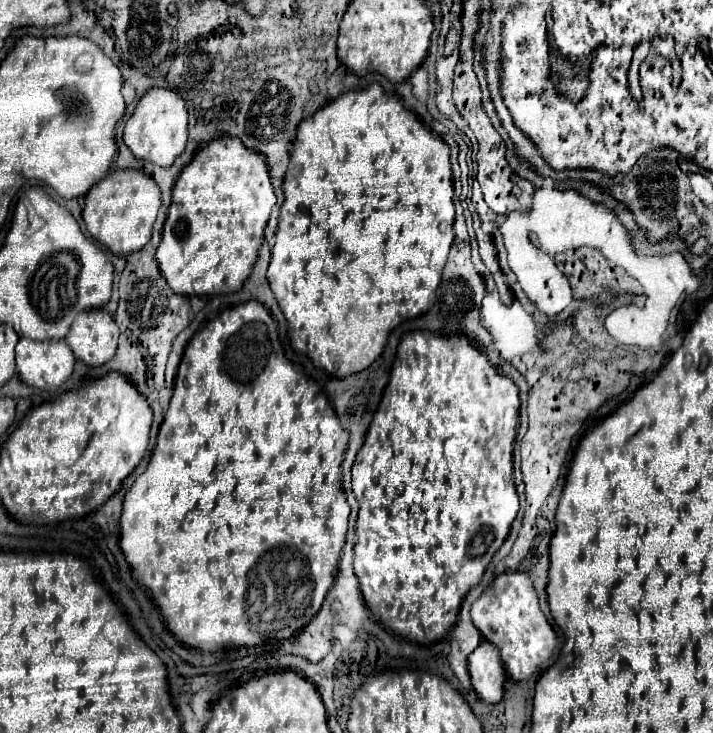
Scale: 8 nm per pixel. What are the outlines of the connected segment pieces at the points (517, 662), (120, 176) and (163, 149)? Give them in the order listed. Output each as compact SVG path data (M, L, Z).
M514 571L498 575L494 583L486 587L484 593L474 601L470 617L482 637L500 651L504 669L514 681L528 679L544 661L552 657L556 649L556 633L540 611L538 595L526 573Z
M114 169L86 193L82 219L88 233L116 255L142 249L152 237L152 225L160 207L160 189L142 169Z
M150 87L140 97L132 117L126 121L124 143L134 153L134 157L152 161L162 167L170 167L174 163L174 159L178 157L178 153L182 153L182 149L186 147L188 115L190 115L190 111L188 111L186 101L182 99L182 95L178 95L176 91L166 89L166 87Z

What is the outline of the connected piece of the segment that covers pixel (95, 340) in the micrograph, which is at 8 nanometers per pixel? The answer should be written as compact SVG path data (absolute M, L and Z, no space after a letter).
M102 307L86 309L74 319L66 343L76 359L86 365L102 365L110 361L118 345L118 325L114 317Z

